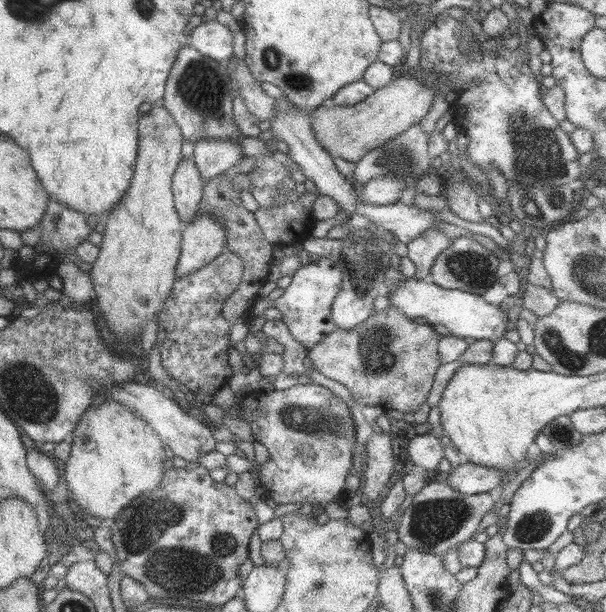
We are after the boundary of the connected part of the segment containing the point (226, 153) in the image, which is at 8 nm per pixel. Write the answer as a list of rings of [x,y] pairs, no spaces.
[[[202,140],[194,145],[192,157],[203,182],[221,176],[244,157],[241,147],[228,140]]]

